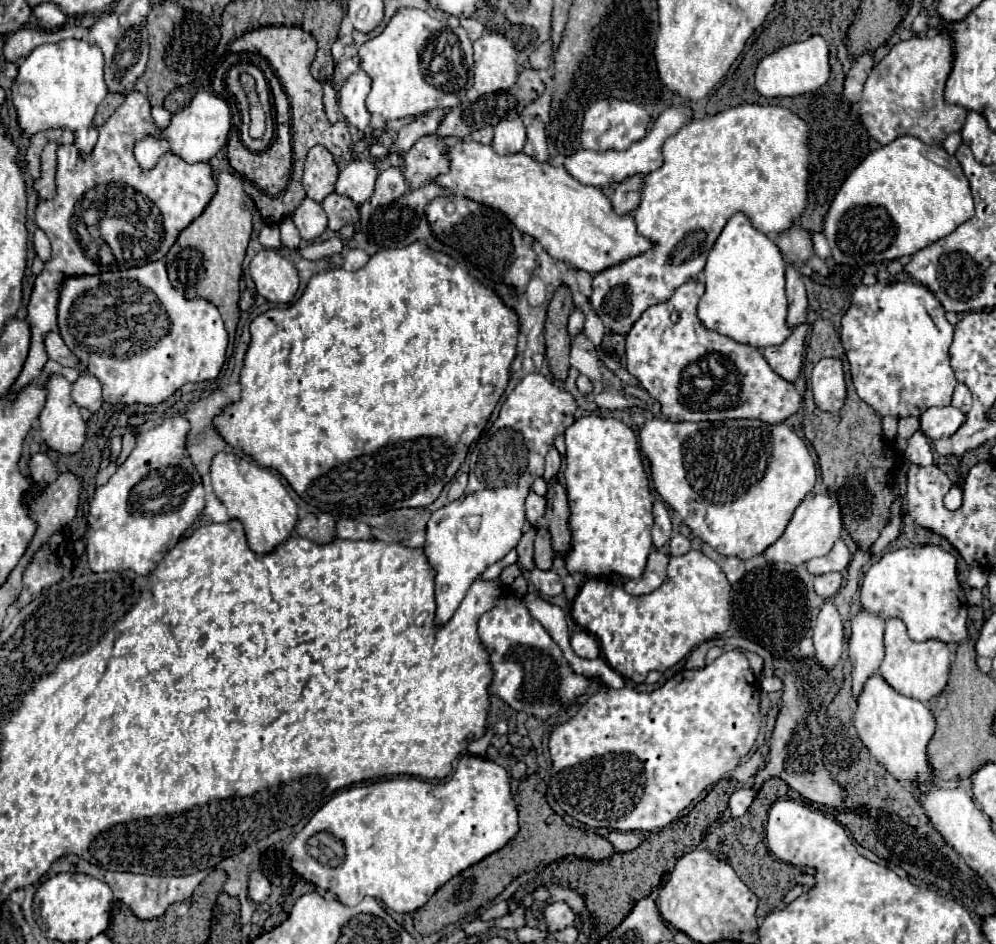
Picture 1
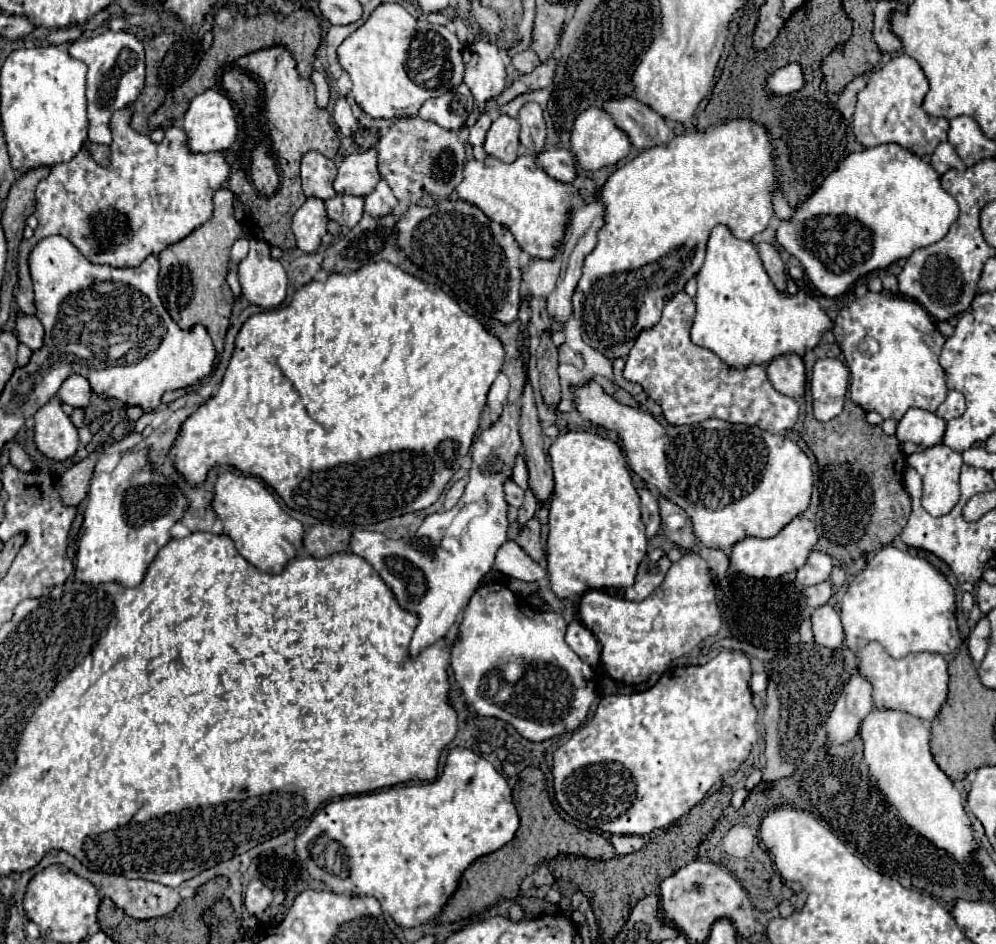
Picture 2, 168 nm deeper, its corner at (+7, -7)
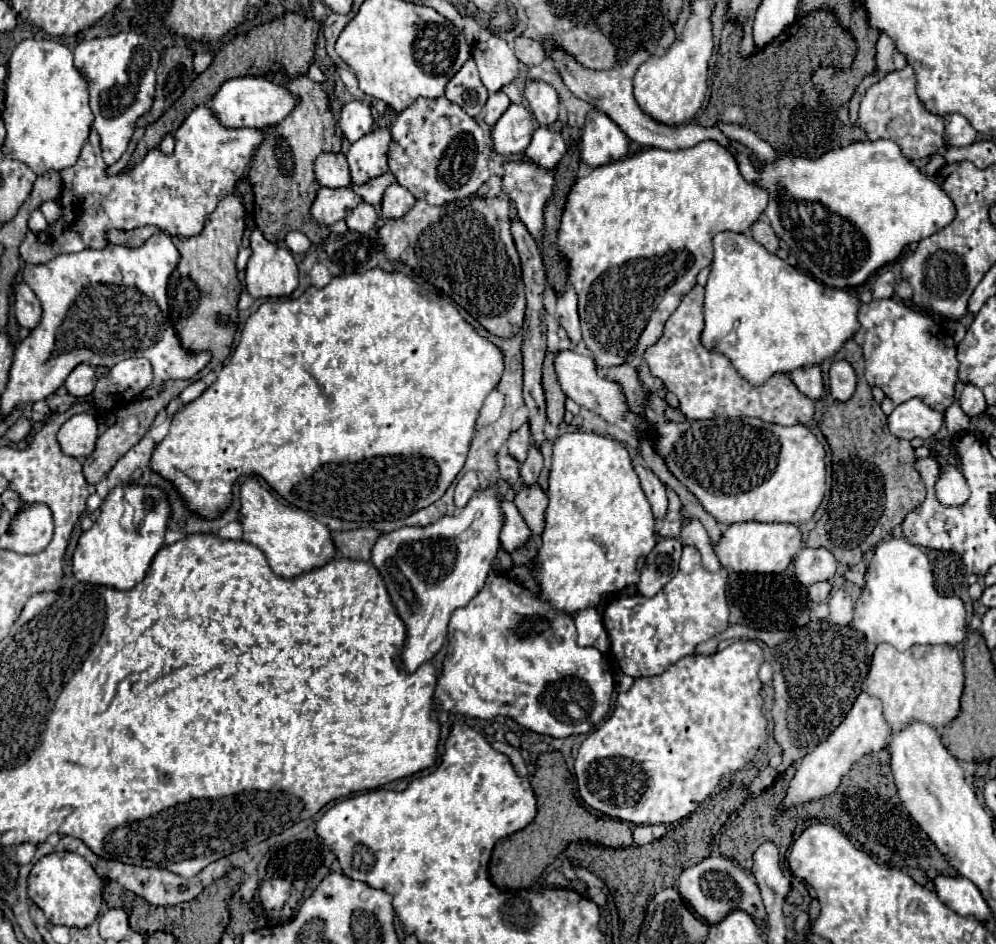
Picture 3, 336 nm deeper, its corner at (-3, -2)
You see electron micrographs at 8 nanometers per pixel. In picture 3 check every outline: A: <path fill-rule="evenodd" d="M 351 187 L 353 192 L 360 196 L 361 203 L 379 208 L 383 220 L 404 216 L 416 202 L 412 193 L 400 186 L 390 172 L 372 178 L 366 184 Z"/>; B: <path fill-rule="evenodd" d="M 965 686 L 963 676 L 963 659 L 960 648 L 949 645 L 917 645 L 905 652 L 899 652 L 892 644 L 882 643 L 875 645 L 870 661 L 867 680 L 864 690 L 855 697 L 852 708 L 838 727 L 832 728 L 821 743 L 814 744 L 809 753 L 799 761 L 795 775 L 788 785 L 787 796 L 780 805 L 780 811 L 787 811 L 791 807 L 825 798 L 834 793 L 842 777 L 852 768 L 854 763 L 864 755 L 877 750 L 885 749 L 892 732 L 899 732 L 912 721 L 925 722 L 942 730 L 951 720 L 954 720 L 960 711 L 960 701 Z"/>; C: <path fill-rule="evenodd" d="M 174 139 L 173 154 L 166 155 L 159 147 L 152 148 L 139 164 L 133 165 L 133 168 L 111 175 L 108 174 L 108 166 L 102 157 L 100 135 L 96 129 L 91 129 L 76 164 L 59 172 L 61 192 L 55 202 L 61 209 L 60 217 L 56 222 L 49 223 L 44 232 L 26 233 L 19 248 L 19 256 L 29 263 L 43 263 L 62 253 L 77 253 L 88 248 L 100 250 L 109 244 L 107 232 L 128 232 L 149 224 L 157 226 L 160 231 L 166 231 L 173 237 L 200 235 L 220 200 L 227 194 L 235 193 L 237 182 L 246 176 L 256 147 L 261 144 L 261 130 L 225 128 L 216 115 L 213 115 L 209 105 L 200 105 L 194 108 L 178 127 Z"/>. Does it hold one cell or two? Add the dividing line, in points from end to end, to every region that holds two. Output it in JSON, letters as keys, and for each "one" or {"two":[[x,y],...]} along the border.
{"A":{"two":[[395,182],[393,181],[383,191],[379,208]]},"B":{"two":[[863,690],[874,695],[881,702],[883,717],[893,731]]},"C":"one"}

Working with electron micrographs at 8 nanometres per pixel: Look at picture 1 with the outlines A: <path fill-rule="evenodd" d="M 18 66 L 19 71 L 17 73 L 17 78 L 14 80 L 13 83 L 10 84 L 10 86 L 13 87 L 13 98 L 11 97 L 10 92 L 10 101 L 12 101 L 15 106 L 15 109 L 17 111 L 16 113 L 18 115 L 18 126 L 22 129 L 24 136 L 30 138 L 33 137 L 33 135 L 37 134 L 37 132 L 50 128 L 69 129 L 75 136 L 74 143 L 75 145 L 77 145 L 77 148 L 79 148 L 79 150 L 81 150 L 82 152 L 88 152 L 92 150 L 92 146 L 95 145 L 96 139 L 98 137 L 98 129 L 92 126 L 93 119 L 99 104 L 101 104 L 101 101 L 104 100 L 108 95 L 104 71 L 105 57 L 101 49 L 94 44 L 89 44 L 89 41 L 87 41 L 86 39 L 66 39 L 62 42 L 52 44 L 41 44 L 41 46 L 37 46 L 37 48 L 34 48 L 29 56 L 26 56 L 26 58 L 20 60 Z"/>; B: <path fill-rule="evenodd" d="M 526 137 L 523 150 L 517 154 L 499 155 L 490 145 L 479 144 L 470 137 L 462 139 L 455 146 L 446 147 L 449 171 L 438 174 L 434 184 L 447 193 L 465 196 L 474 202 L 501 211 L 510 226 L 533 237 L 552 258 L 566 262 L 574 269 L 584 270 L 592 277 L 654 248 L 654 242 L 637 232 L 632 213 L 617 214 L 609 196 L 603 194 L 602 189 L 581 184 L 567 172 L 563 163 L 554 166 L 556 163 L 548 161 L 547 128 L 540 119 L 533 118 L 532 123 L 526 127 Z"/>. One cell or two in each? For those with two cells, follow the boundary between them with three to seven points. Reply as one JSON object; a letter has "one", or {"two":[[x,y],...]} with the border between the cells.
{"A":"one","B":{"two":[[521,151],[539,162],[547,161]]}}

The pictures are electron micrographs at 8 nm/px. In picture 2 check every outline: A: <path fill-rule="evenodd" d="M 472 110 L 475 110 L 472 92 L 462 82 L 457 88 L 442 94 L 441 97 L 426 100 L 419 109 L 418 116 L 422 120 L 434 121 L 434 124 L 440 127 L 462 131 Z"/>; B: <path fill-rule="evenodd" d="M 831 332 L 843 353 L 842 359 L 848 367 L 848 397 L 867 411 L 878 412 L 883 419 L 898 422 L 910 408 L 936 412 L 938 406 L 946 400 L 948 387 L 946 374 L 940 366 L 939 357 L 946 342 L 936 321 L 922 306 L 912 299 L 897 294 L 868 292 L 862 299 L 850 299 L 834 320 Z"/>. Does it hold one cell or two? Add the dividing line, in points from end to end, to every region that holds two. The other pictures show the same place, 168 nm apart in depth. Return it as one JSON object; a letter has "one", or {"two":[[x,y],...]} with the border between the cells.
{"A":"one","B":"one"}

